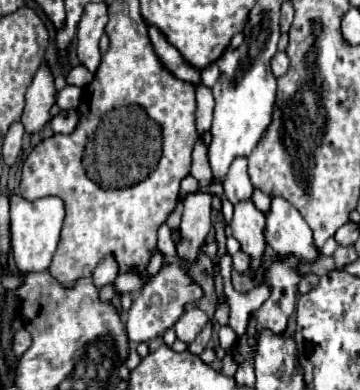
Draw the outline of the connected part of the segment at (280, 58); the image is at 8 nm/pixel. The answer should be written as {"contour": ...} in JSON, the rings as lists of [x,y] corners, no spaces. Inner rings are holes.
{"contour":[[[278,51],[278,53],[272,57],[272,61],[270,61],[270,69],[272,69],[272,73],[274,73],[276,77],[282,77],[282,75],[288,71],[288,57],[286,57],[286,53]]]}

